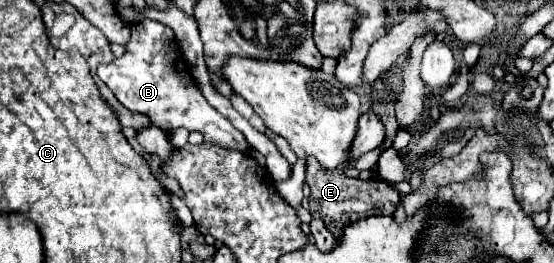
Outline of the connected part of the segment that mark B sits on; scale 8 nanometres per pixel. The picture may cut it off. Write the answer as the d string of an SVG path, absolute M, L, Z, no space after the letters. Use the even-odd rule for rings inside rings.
M152 19L134 23L126 53L108 65L100 65L96 73L126 109L146 113L156 127L164 131L174 131L178 127L200 131L206 143L230 147L232 151L250 151L246 137L204 99L192 75L188 75L190 71L182 59L178 41L174 39L174 31L164 23L154 23Z

